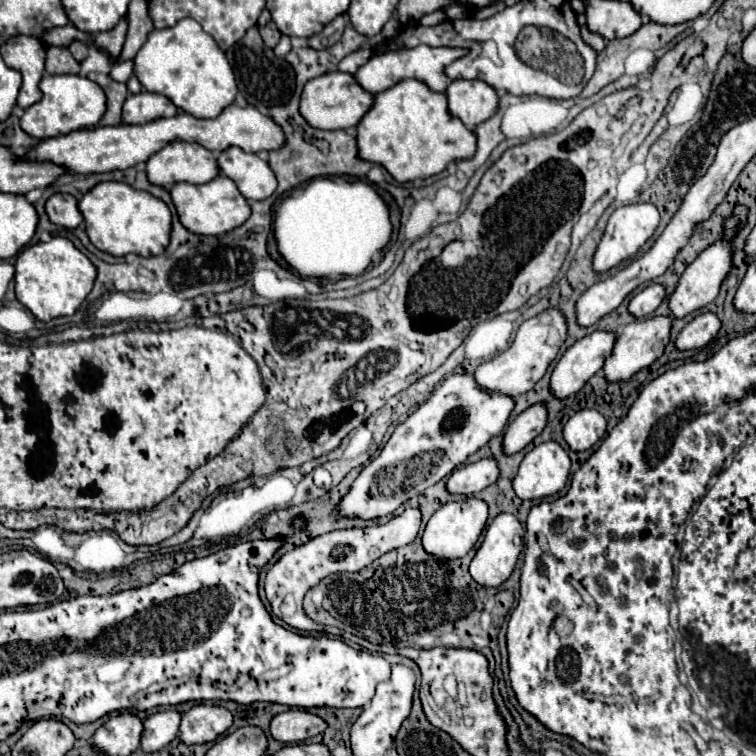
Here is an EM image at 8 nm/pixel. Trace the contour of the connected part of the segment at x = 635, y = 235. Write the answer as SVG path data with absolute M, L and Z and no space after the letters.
M650 202L628 204L628 206L622 206L622 208L614 210L608 224L606 224L606 230L604 230L604 236L602 236L600 244L598 244L598 250L594 254L594 270L596 272L606 272L606 270L618 266L624 260L634 258L636 252L654 234L654 230L658 228L658 222L660 222L658 208L654 204L650 204Z

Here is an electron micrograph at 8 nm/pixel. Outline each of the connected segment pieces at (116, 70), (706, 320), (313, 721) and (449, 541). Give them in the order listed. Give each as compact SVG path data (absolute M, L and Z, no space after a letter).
M124 60L124 62L116 62L112 66L112 72L110 76L116 80L116 82L128 82L128 78L132 76L134 72L134 62L132 60Z
M702 312L692 322L688 322L684 326L684 330L680 332L680 336L676 340L676 346L680 350L704 348L716 336L718 330L720 330L720 318L718 318L718 314Z
M286 710L276 714L270 722L270 734L284 744L304 742L326 730L326 722L304 710Z
M464 498L456 502L446 502L428 520L424 536L422 536L422 546L426 548L426 552L446 558L446 560L462 558L478 542L486 526L486 520L488 520L488 504L480 498Z

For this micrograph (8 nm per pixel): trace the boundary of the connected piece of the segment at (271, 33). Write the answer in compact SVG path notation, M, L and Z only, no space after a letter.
M272 24L260 28L260 36L262 36L262 40L264 40L264 44L266 44L268 48L274 48L274 46L278 44L278 40L280 40L280 32L278 32L278 28L272 26Z

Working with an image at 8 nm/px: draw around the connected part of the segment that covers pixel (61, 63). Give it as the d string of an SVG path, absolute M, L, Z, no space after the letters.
M48 48L48 58L46 58L46 72L48 74L78 74L80 72L80 62L74 60L74 56L68 52L68 48Z

